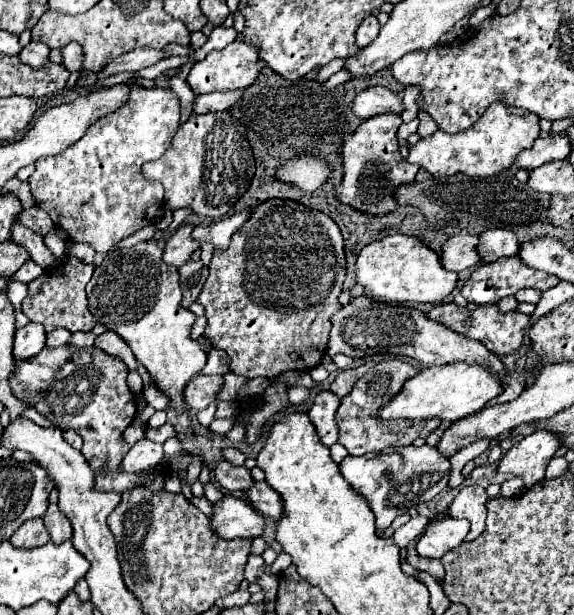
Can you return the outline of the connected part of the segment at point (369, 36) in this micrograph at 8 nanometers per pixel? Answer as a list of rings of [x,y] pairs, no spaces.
[[[368,16],[360,28],[356,30],[356,44],[358,48],[366,48],[370,42],[374,42],[374,38],[378,36],[380,32],[380,24],[378,24],[378,18],[376,16]]]

